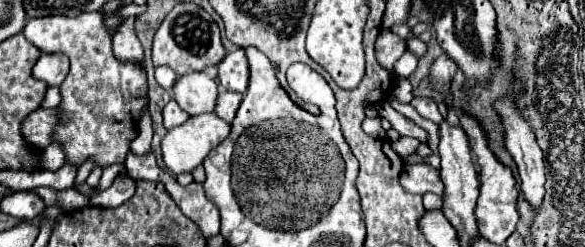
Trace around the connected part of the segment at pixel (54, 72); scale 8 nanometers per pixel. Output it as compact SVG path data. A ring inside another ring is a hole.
M42 53L32 69L32 77L38 81L44 81L48 87L58 87L66 79L68 69L70 65L66 57L62 57L60 53L54 53L54 55Z

